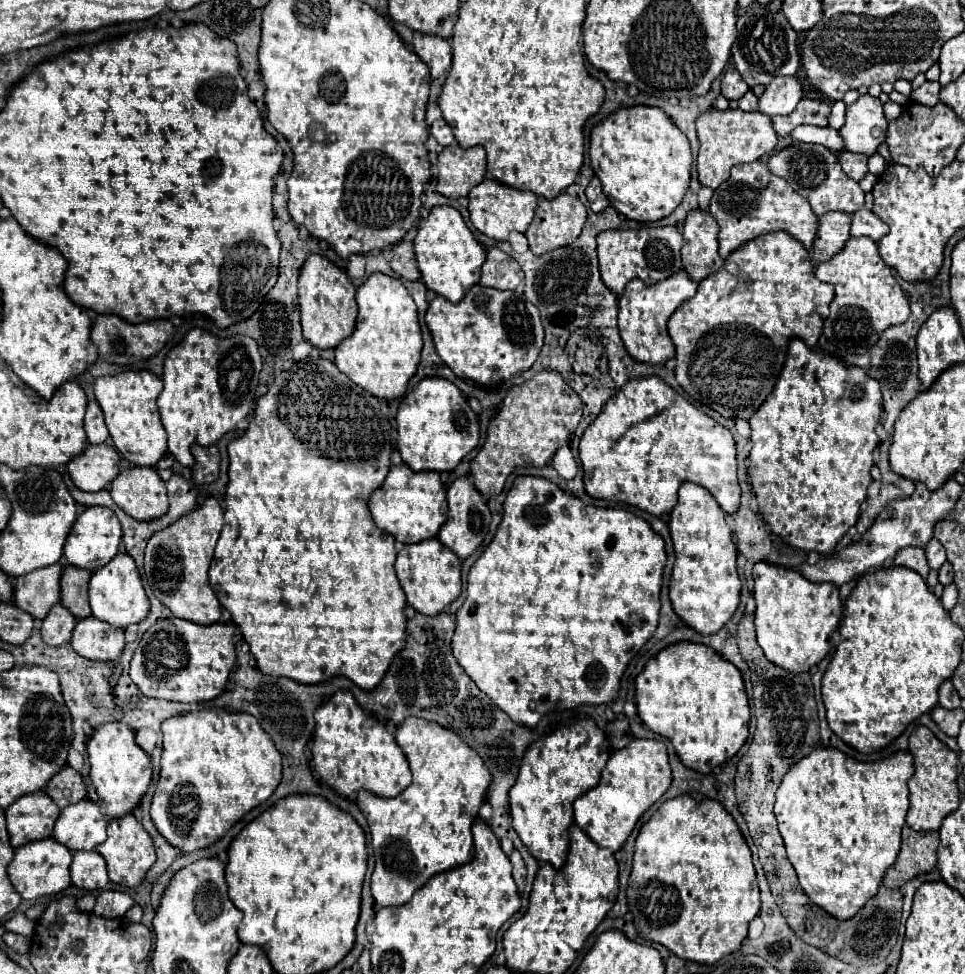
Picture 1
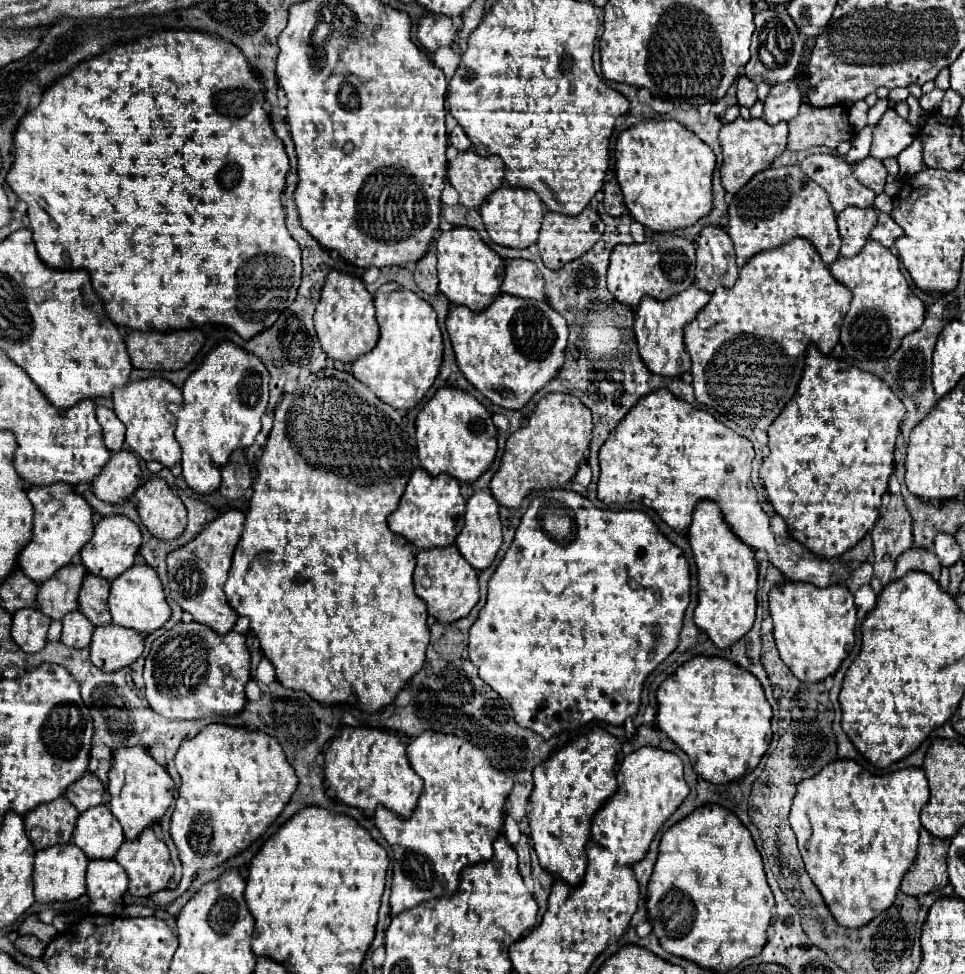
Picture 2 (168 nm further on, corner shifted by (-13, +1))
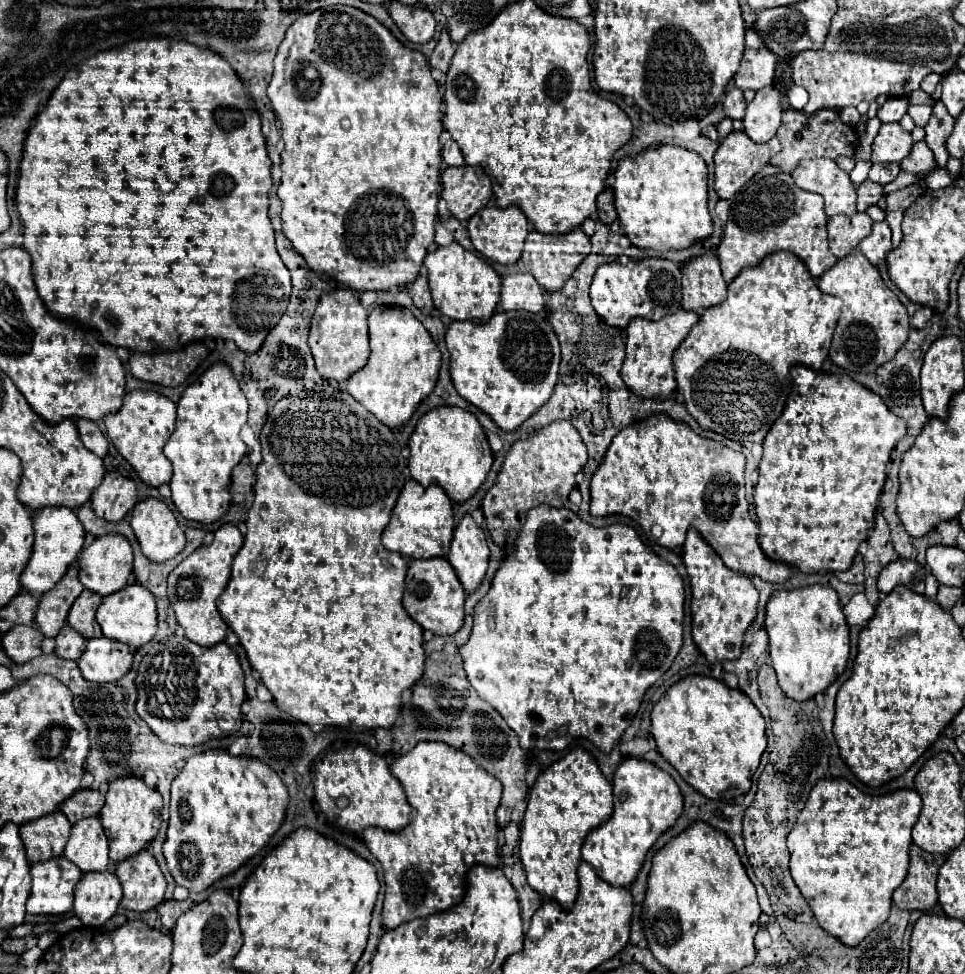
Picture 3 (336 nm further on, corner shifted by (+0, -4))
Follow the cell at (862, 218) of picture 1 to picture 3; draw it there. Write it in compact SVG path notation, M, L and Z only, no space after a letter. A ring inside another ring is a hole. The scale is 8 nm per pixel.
M886 221L874 223L872 225L872 233L860 241L858 249L870 259L870 263L876 265L892 249L890 237L892 237L892 231L890 231L890 227L888 227Z

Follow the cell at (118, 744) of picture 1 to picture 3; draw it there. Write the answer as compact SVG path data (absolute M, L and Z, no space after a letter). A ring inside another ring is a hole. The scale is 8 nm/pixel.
M116 777L108 783L106 803L100 809L100 821L110 841L110 859L122 861L144 849L160 829L160 807L162 795L148 787L142 777Z

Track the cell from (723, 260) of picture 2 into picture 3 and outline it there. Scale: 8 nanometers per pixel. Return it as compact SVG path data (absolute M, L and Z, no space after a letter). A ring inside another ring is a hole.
M710 249L704 255L692 257L688 263L682 265L682 307L688 311L696 311L698 315L704 313L704 309L722 303L726 299L726 281L720 273L720 261L718 255Z

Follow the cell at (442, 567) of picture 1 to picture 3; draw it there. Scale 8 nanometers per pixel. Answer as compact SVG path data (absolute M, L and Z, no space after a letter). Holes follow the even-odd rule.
M444 557L410 561L404 591L404 609L424 629L432 631L434 635L452 635L454 631L458 631L464 621L464 601L466 591L454 567Z

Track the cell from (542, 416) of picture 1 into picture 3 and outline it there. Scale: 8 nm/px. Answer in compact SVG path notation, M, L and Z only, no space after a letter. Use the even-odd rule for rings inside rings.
M562 419L562 421L552 421L550 425L538 429L534 435L530 435L526 441L524 439L518 439L510 451L506 453L504 457L504 463L496 475L496 483L488 489L488 493L484 495L482 499L482 511L484 511L484 517L486 517L486 529L490 531L494 543L506 553L510 555L514 551L514 541L518 537L518 533L522 531L524 527L524 521L526 521L526 513L536 507L536 505L550 505L550 507L564 507L566 499L568 499L568 493L570 489L576 485L576 475L578 471L586 465L586 459L588 459L588 453L586 453L586 445L582 443L576 427Z

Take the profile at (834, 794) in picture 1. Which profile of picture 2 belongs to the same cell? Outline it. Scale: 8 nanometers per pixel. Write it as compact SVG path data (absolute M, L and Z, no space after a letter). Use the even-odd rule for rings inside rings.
M835 760L817 776L803 780L797 786L789 822L797 834L805 870L839 924L847 928L863 928L883 910L893 906L899 884L917 856L921 830L919 812L927 800L929 786L921 768L905 768L885 776L873 776L853 760Z

